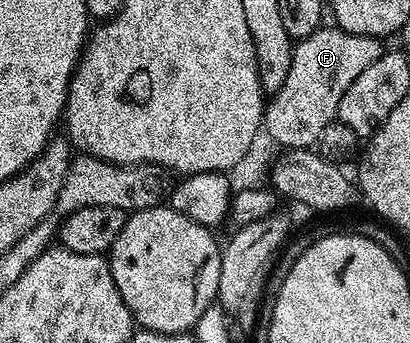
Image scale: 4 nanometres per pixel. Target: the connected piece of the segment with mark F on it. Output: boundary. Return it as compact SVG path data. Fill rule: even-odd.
M323 24L316 32L312 32L312 36L295 41L292 68L288 68L284 88L277 90L266 103L265 133L270 133L271 140L279 142L282 148L305 150L313 147L322 136L325 126L339 117L344 92L352 88L352 84L358 81L359 76L364 74L369 66L376 64L376 60L382 53L384 53L383 39L353 34L347 30L341 30L337 24Z

